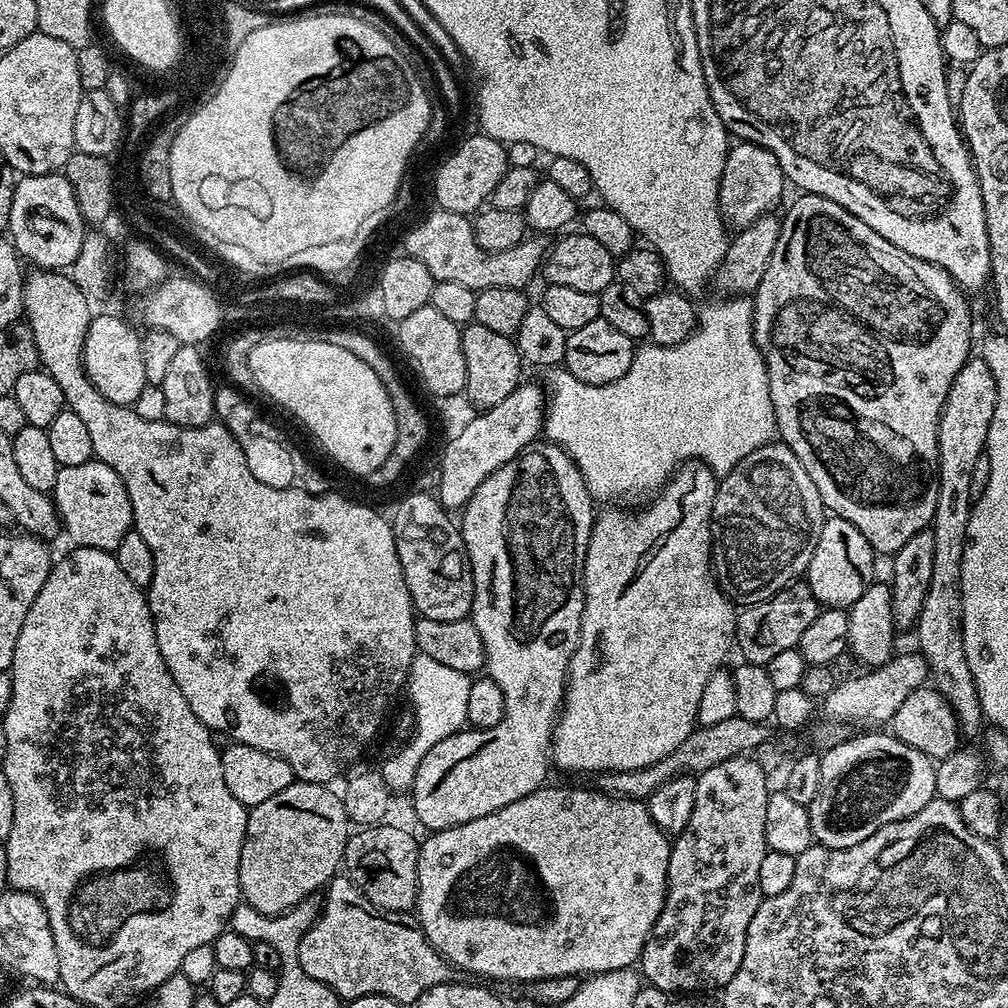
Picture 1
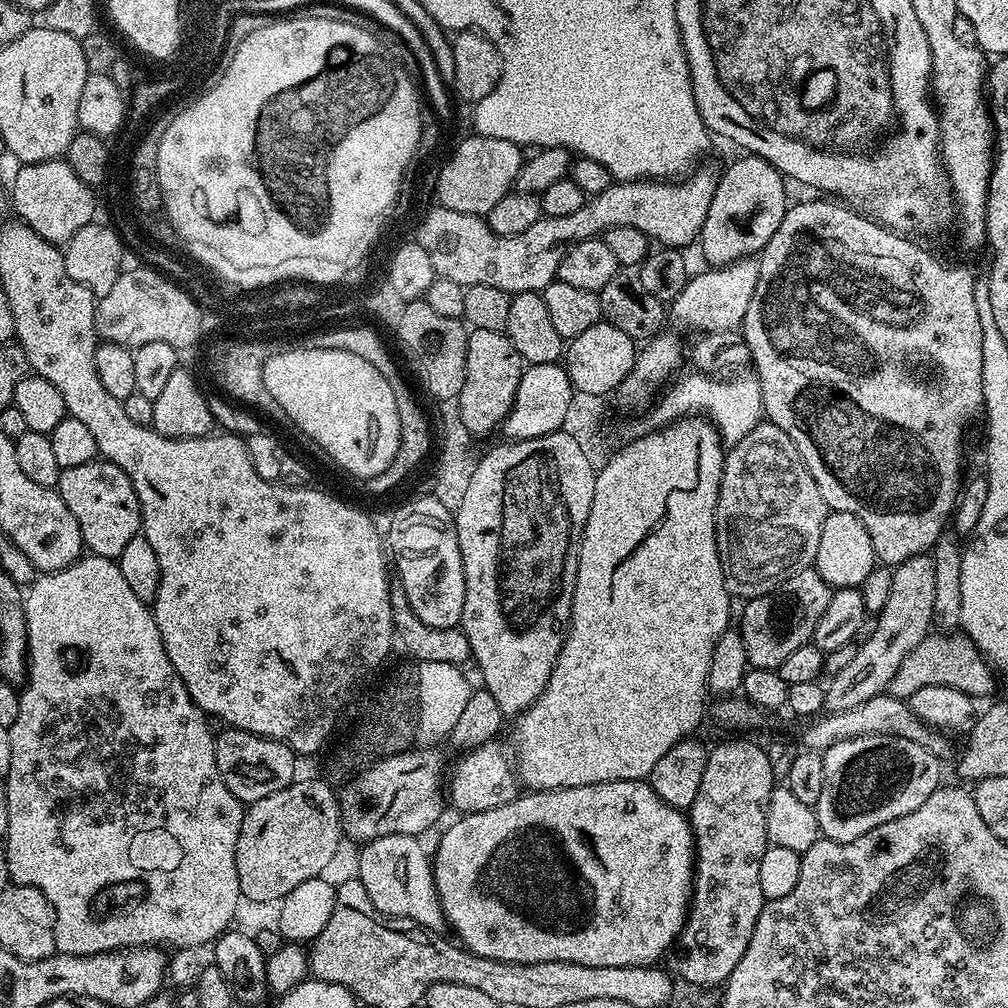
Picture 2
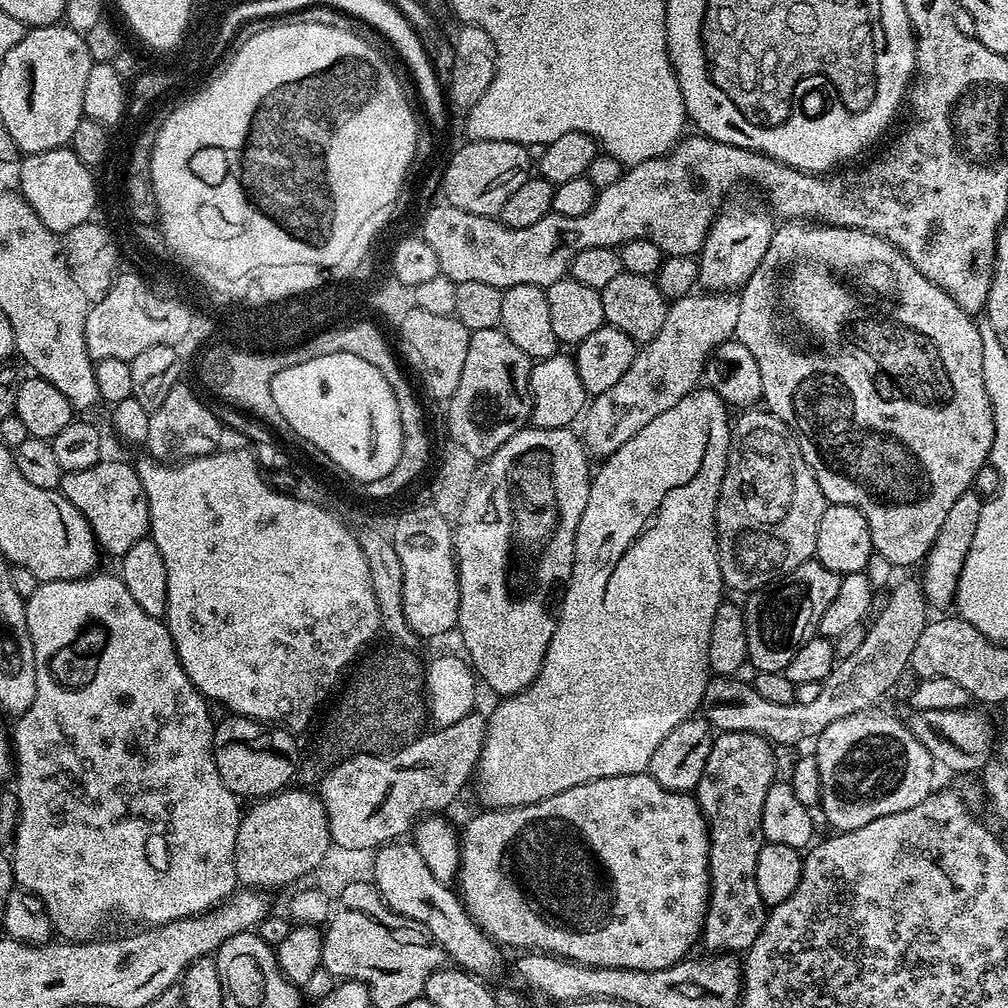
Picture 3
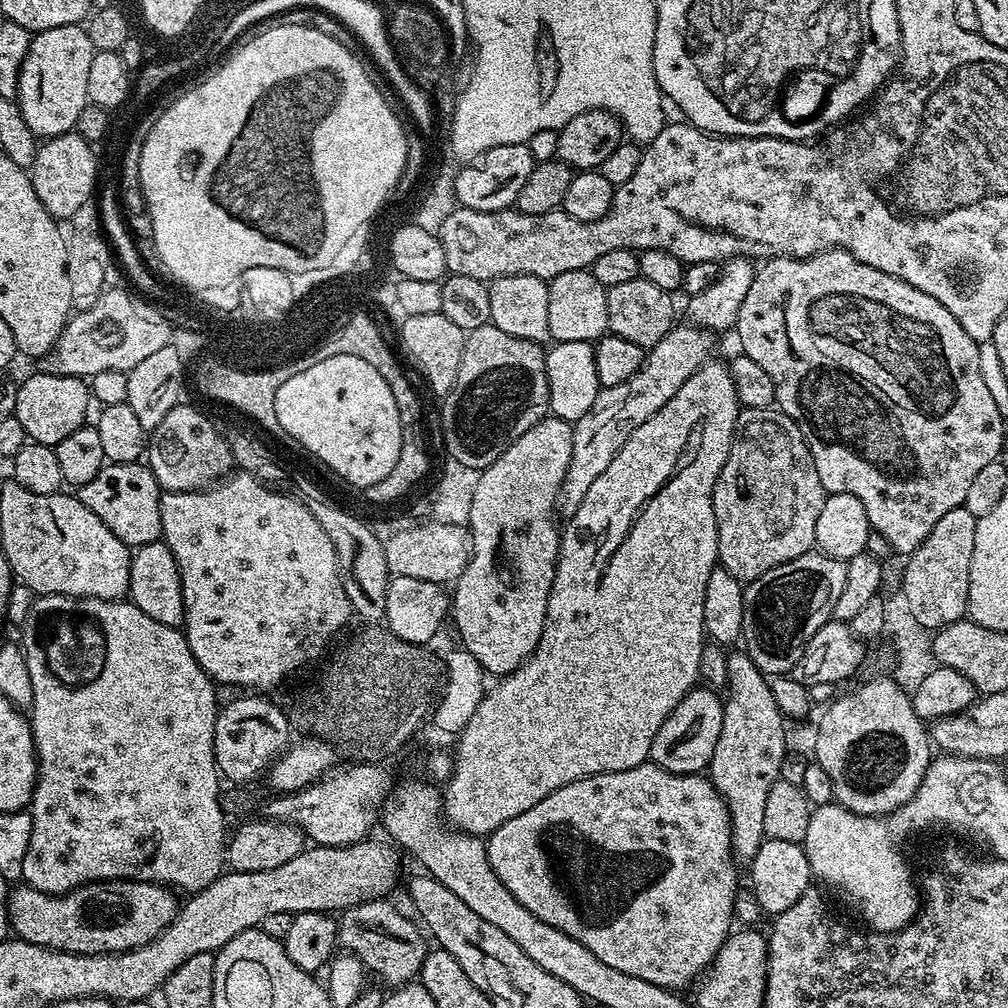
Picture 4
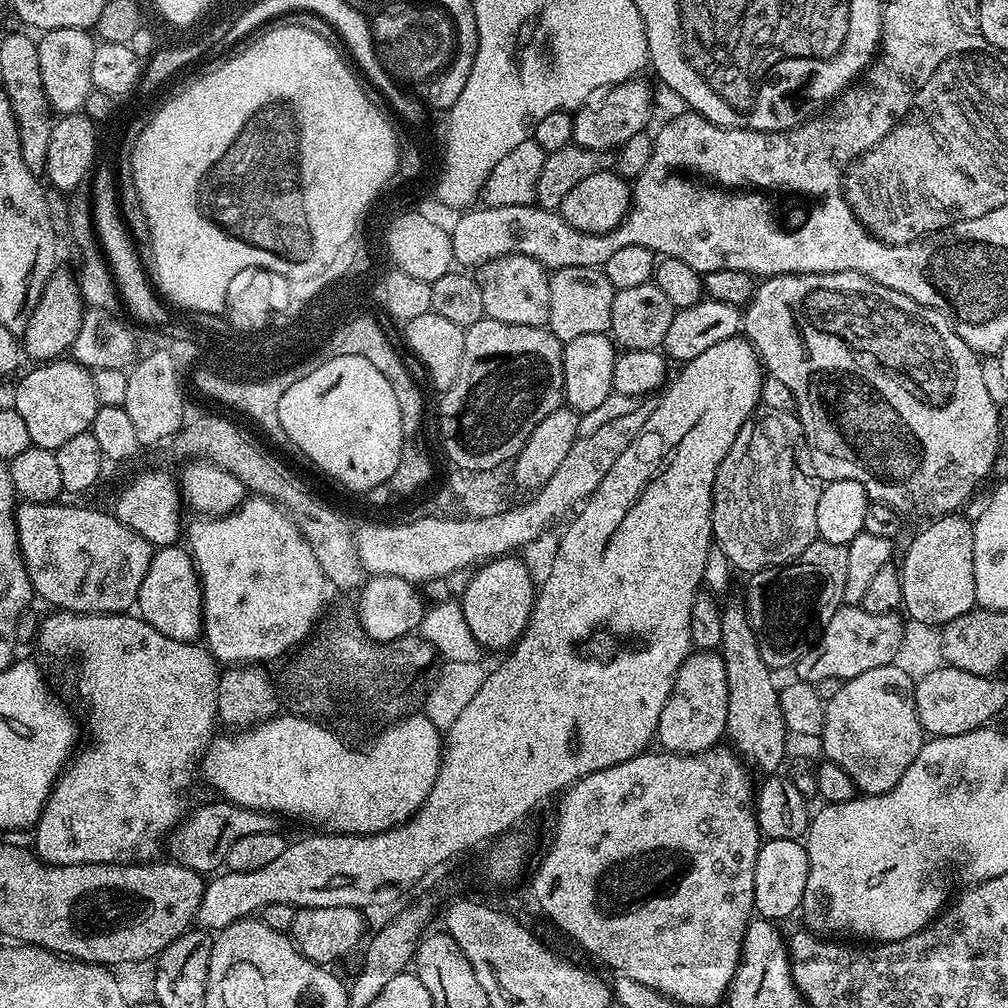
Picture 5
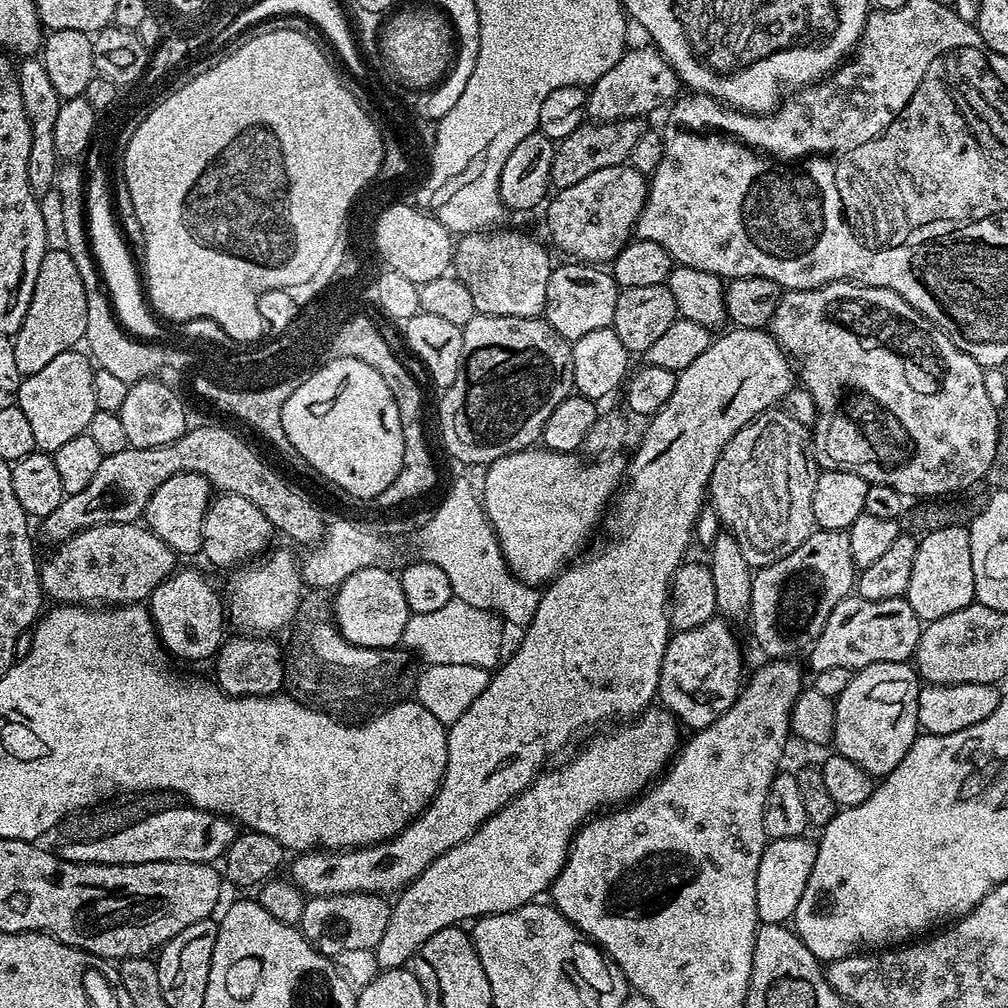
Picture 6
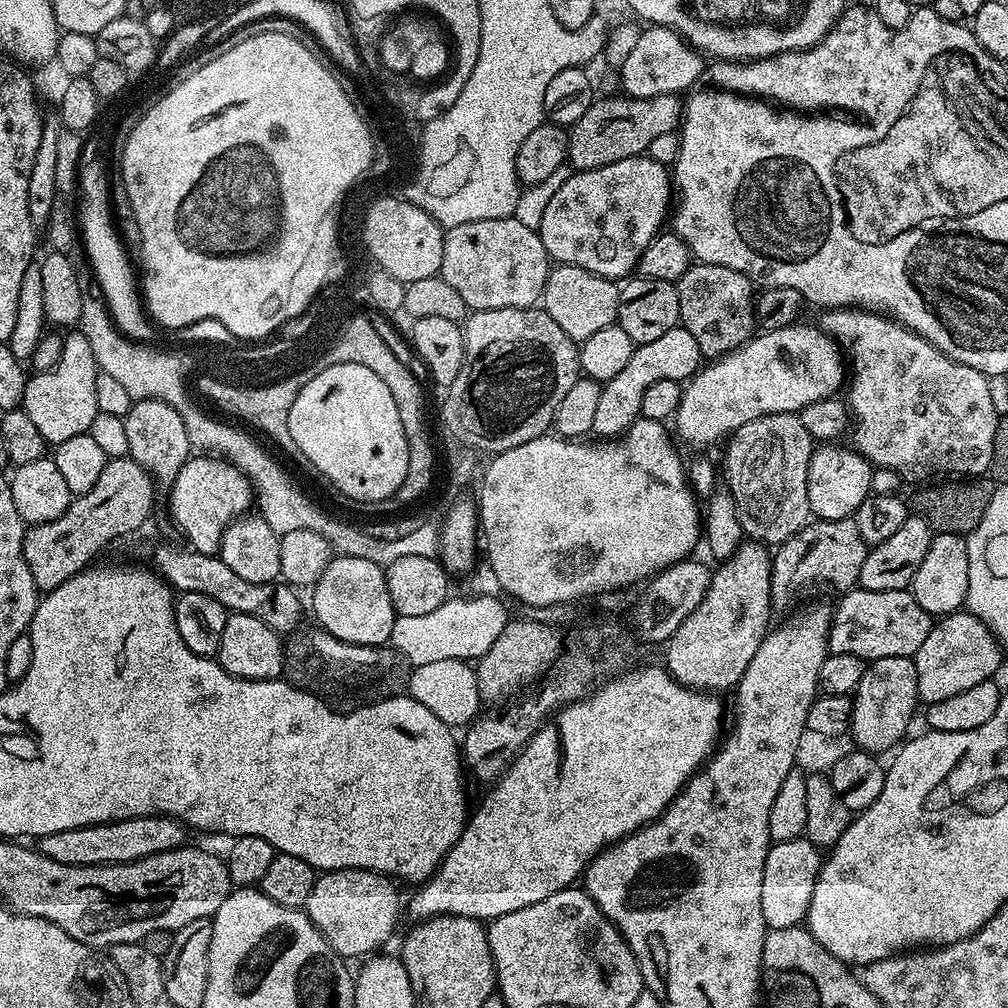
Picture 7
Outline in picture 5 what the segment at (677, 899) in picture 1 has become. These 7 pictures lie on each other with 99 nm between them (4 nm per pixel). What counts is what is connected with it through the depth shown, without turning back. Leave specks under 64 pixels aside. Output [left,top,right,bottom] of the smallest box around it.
[718,603,789,774]

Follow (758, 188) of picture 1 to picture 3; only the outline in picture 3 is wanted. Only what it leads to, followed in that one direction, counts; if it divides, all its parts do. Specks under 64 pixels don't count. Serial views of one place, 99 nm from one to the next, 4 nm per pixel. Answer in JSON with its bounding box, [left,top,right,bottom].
[698,208,774,294]

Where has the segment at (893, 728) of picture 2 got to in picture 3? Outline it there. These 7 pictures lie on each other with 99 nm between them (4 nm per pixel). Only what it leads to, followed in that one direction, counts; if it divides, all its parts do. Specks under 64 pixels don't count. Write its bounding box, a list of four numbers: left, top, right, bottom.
[906,707,994,773]

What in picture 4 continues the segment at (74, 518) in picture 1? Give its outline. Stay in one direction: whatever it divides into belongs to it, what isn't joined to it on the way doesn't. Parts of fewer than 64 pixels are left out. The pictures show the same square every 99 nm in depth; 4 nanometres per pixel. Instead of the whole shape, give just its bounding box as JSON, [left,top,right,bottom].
[78,462,162,546]

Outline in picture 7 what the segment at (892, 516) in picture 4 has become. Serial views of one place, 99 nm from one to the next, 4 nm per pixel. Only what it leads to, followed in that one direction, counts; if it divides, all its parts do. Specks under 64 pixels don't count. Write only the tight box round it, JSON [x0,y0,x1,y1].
[818,306,998,481]

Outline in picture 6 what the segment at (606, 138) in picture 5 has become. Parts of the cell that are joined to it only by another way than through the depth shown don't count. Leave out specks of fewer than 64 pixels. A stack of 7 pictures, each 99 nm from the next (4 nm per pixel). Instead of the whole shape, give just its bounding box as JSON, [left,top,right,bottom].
[587,46,682,121]

